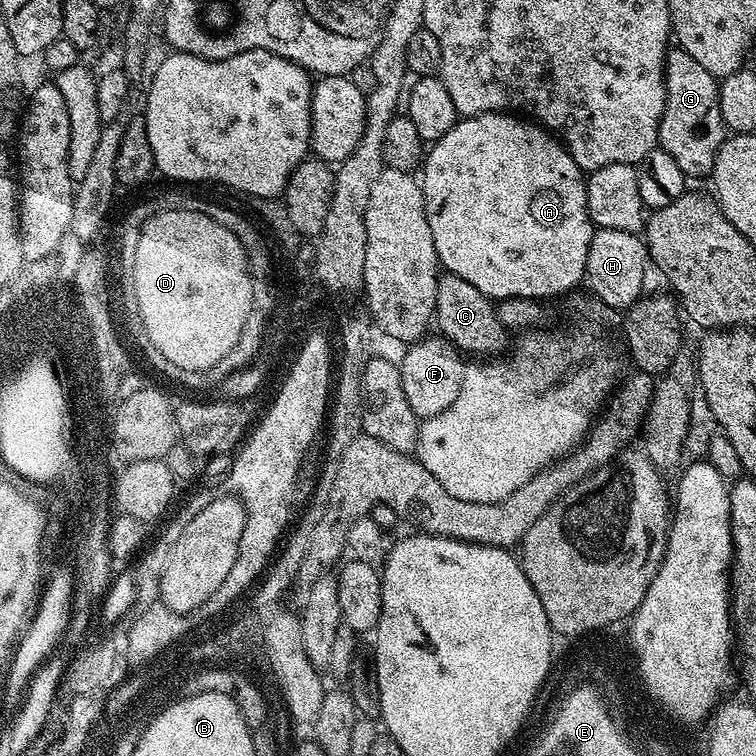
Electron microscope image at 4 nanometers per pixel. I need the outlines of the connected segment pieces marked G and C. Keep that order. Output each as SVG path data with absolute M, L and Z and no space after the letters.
M676 46L669 51L664 60L664 85L666 86L666 106L660 123L659 147L664 148L666 154L674 158L674 162L678 162L678 170L682 170L684 177L711 177L716 155L726 139L722 110L718 106L720 86L717 77L712 76L710 70L704 69L695 58L690 58L690 54L686 54L684 48Z
M444 272L436 281L436 315L434 324L439 335L472 358L496 358L505 351L509 329L498 322L498 314L493 301L483 296L470 282L458 278L453 272Z

